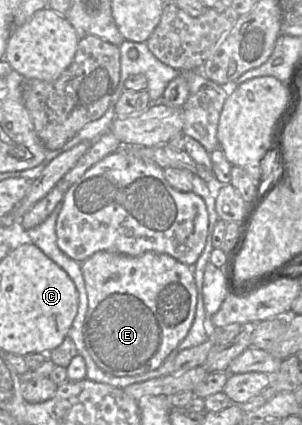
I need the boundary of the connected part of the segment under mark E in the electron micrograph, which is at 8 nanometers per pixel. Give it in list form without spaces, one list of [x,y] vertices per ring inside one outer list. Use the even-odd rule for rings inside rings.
[[[98,251],[81,263],[88,298],[83,322],[84,343],[96,365],[112,376],[136,376],[157,369],[187,335],[195,316],[194,266],[153,251],[127,256]]]

